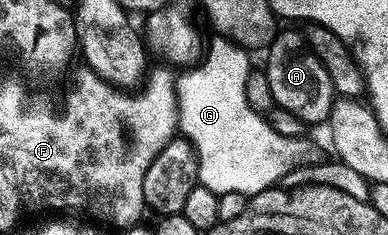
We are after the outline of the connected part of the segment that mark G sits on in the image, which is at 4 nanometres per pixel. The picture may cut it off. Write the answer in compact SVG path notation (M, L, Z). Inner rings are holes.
M227 35L213 36L199 63L175 77L178 128L195 148L198 160L204 161L204 179L198 182L199 187L217 194L237 192L255 198L287 172L321 163L322 156L308 138L278 134L252 109L244 89L249 53Z

